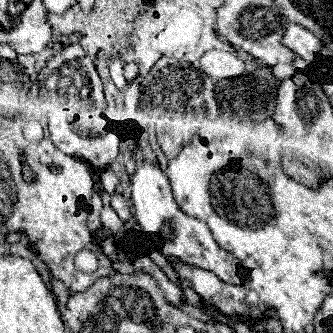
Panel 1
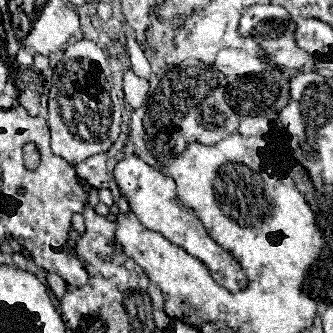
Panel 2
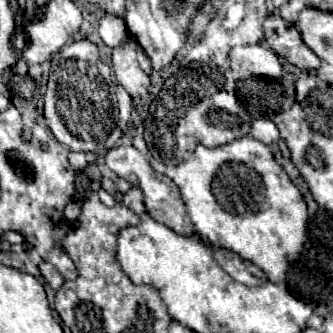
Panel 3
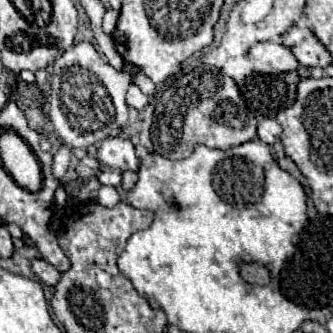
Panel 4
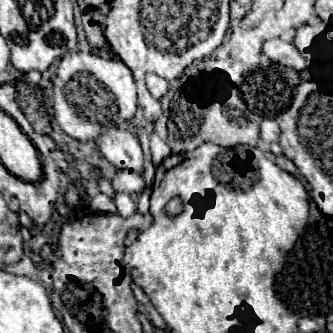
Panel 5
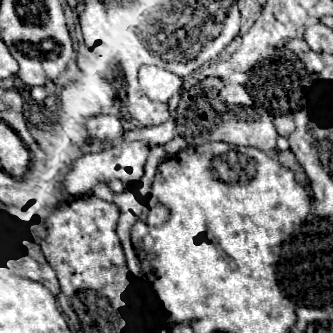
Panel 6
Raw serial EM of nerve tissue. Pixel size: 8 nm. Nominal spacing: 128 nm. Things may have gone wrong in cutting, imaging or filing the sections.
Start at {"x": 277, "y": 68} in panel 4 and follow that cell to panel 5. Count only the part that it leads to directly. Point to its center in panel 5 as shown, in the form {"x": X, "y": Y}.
{"x": 285, "y": 53}

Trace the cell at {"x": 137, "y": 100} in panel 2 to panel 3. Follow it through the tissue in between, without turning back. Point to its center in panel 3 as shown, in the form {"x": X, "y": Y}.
{"x": 126, "y": 65}

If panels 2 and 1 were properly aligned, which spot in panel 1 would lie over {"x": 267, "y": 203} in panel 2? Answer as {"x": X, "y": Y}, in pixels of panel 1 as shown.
{"x": 273, "y": 207}

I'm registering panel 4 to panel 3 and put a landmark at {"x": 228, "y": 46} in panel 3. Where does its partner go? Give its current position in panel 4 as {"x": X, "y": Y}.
{"x": 228, "y": 46}

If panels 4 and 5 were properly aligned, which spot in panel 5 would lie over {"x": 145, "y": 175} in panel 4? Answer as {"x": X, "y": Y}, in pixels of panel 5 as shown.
{"x": 155, "y": 181}

